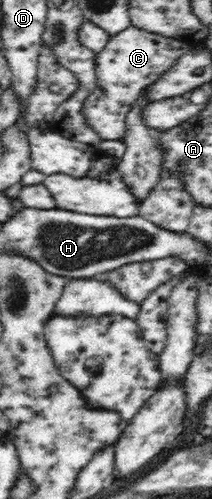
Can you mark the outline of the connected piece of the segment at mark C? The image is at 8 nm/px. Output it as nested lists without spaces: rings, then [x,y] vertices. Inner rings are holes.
[[[129,26],[108,38],[105,49],[95,56],[95,91],[83,103],[81,115],[101,140],[121,140],[126,135],[125,119],[137,97],[169,71],[181,55],[192,50],[190,42],[163,37]]]

